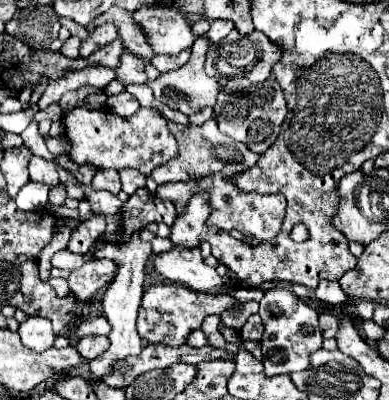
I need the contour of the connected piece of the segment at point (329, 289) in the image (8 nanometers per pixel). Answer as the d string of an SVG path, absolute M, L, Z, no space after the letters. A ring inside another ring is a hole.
M326 280L320 282L320 286L314 292L314 298L320 302L326 302L326 304L332 304L332 306L344 304L348 300L348 296L344 294L344 290L340 288L338 282L326 282Z

